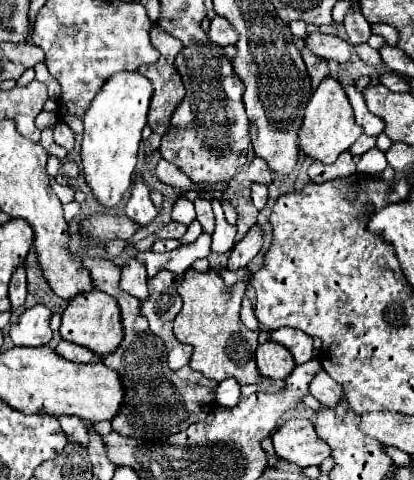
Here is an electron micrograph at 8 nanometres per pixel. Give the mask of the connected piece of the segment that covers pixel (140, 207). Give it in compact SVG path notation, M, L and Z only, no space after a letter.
M136 179L136 183L132 185L132 197L130 197L124 213L128 219L138 223L140 227L150 225L150 221L156 217L156 207L148 195L150 195L148 185L142 179Z

